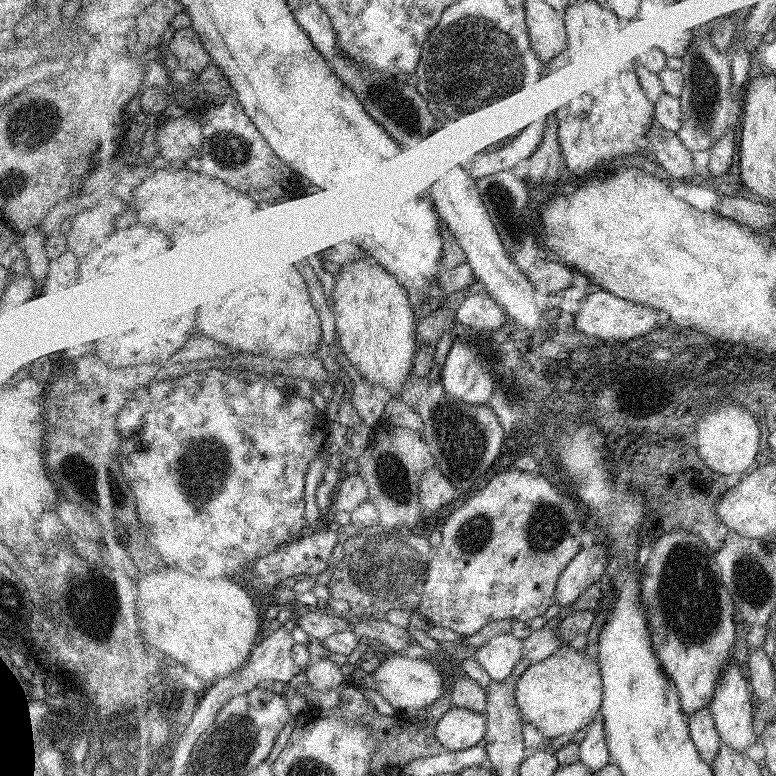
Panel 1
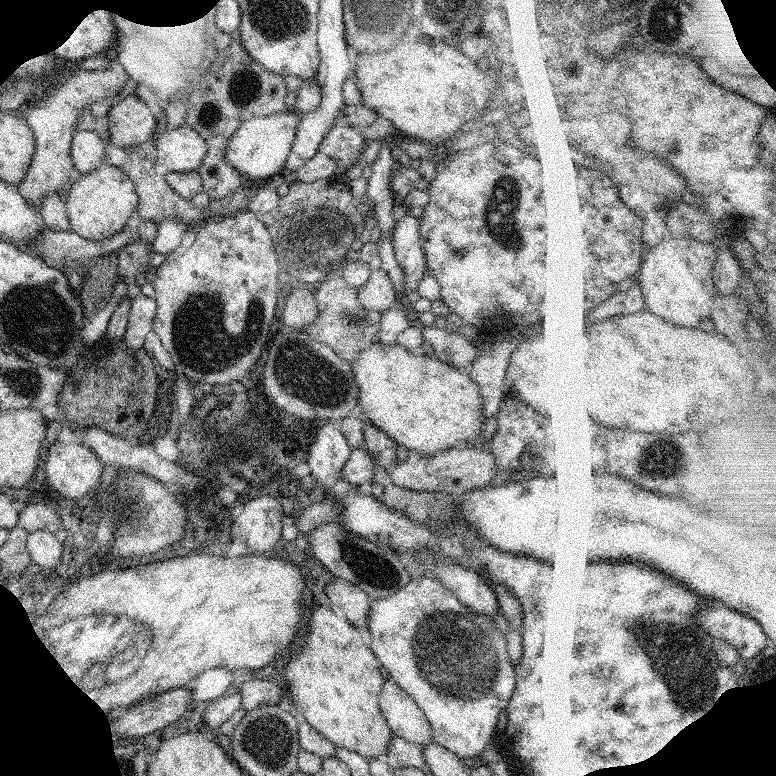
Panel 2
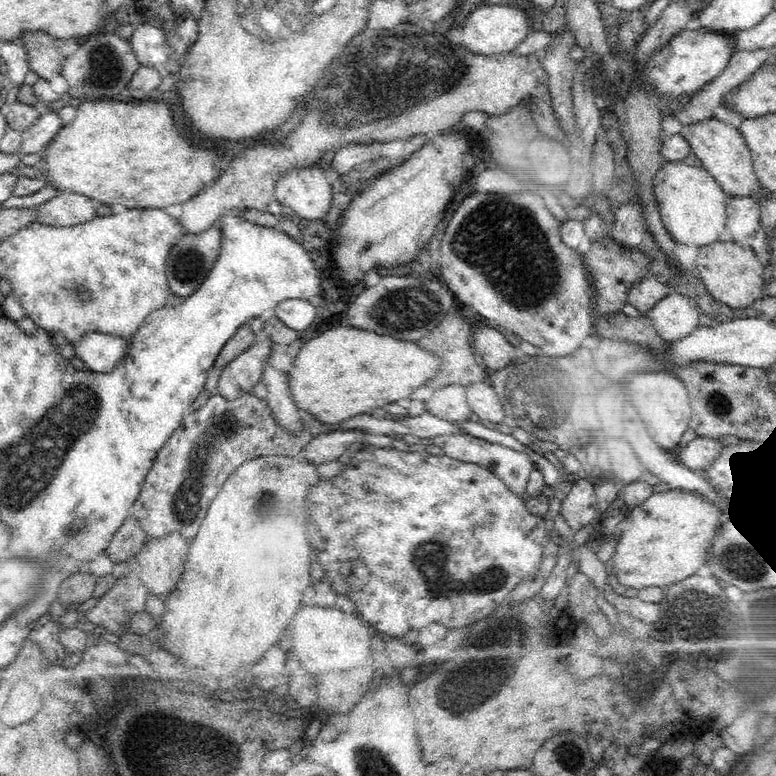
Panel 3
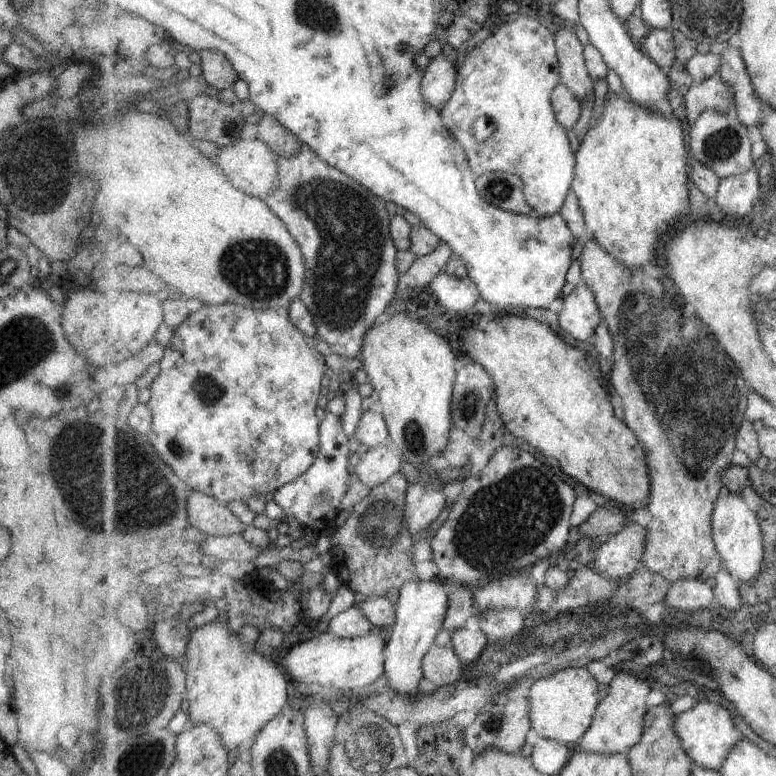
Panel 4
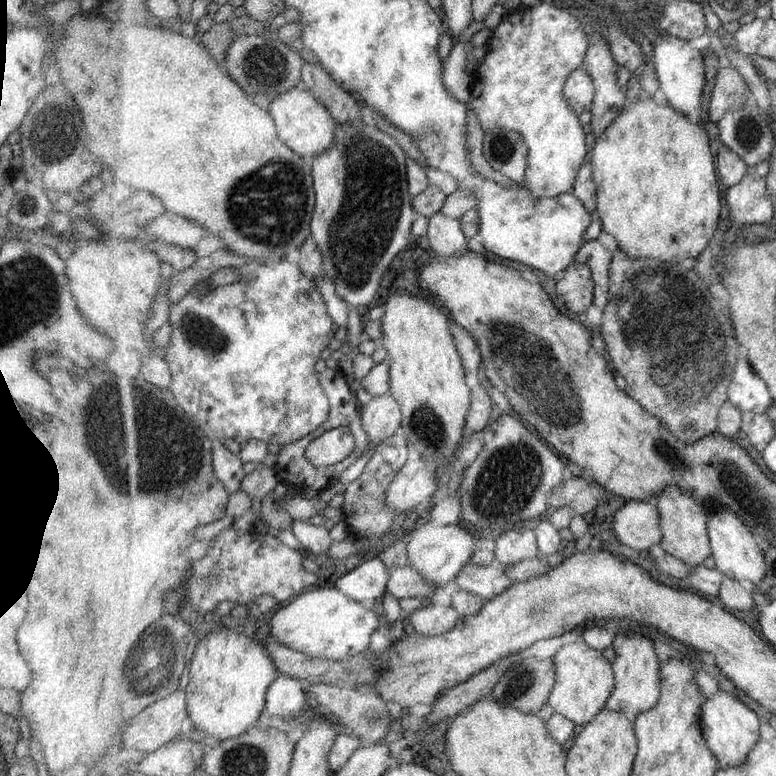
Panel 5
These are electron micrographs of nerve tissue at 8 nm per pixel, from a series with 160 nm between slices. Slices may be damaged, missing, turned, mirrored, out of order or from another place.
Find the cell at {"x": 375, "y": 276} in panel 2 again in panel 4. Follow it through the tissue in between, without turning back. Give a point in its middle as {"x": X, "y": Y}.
{"x": 374, "y": 432}

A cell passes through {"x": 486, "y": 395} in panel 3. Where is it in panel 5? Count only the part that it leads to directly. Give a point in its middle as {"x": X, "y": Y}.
{"x": 381, "y": 415}

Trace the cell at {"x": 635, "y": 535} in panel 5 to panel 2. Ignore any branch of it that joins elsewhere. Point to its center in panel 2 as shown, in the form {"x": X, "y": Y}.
{"x": 139, "y": 322}

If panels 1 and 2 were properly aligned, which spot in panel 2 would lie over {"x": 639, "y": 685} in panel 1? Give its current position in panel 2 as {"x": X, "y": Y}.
{"x": 46, "y": 251}

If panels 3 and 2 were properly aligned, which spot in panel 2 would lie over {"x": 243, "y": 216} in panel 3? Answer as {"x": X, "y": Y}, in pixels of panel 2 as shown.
{"x": 312, "y": 549}

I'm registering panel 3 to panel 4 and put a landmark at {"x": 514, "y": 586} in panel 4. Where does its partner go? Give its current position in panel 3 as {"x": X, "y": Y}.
{"x": 575, "y": 258}

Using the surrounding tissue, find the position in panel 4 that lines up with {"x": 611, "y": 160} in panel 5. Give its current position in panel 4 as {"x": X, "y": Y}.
{"x": 595, "y": 188}

